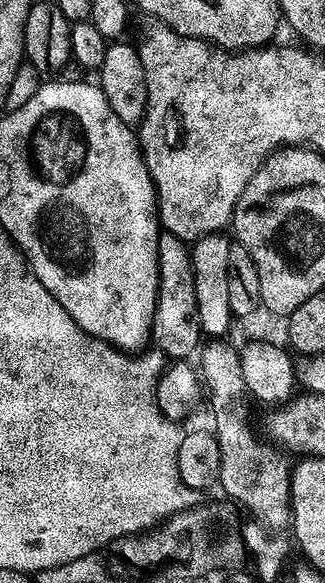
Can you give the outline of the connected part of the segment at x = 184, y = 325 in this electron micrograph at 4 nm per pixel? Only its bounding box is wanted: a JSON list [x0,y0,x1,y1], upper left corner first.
[151,231,203,362]

